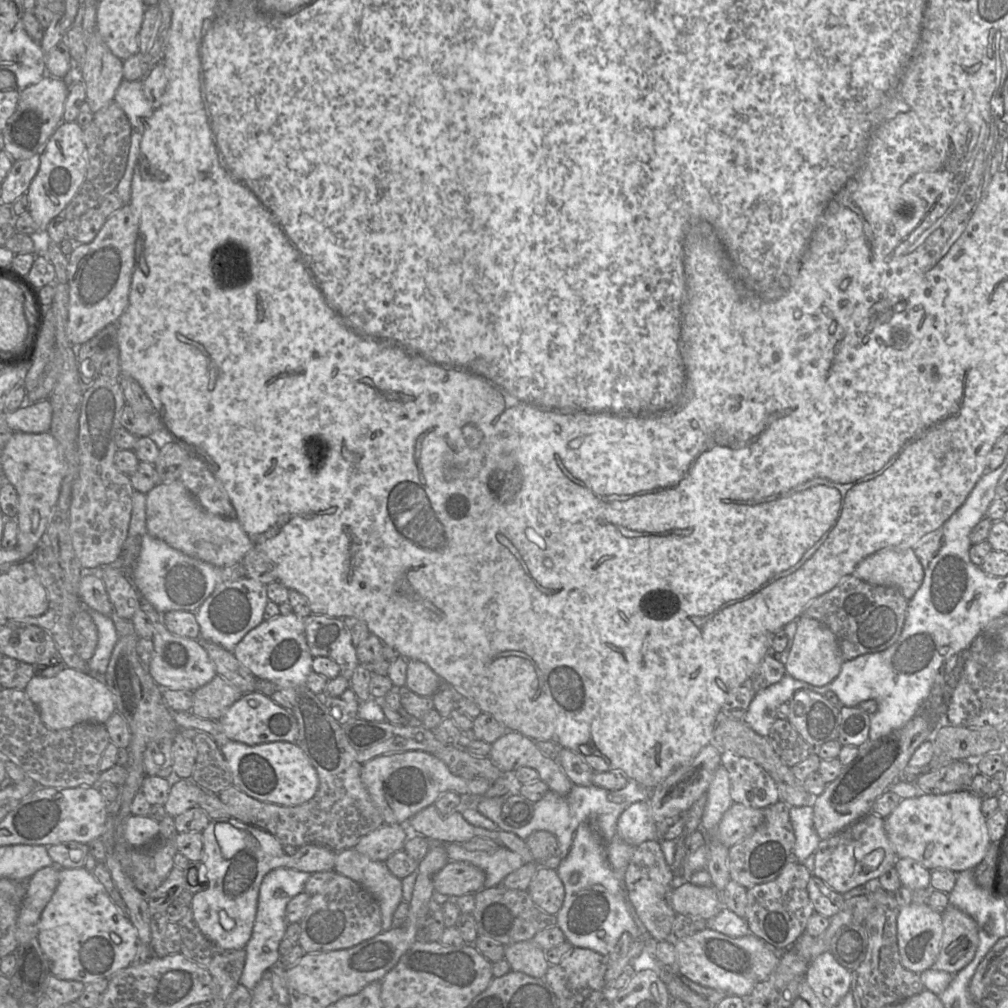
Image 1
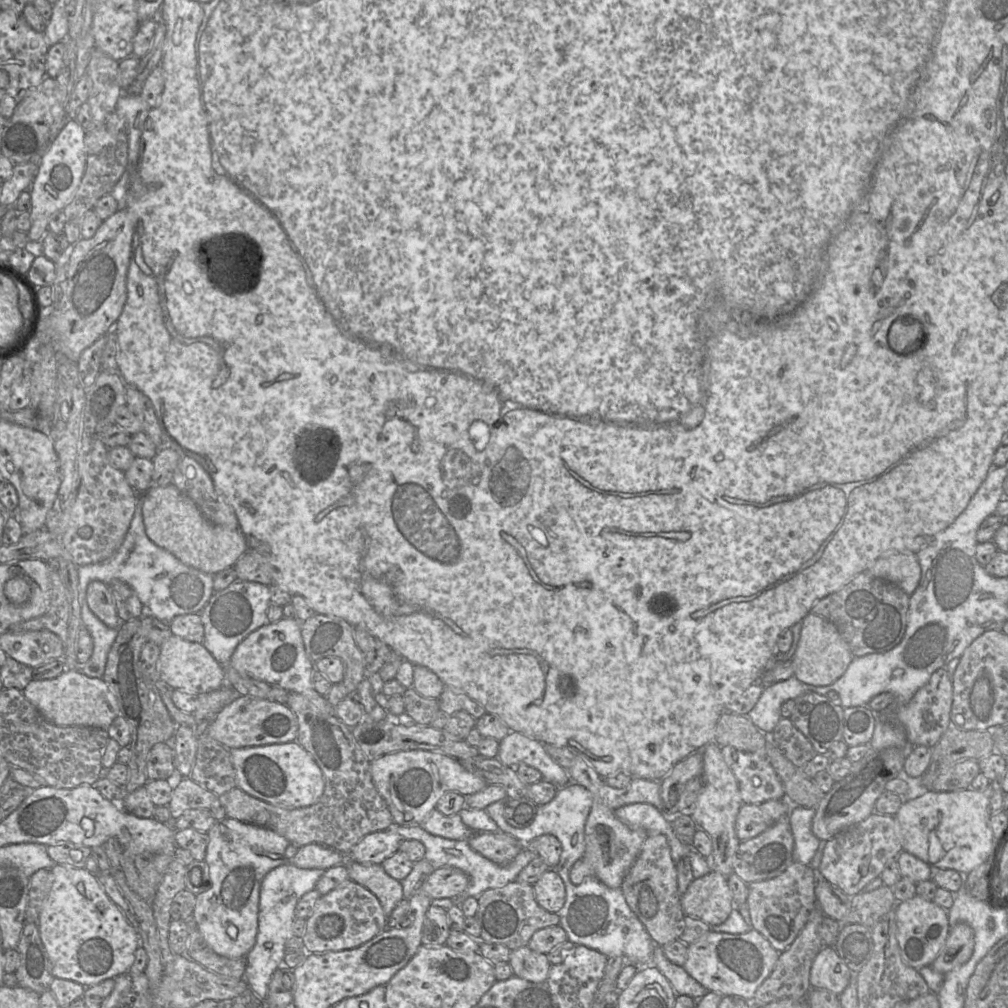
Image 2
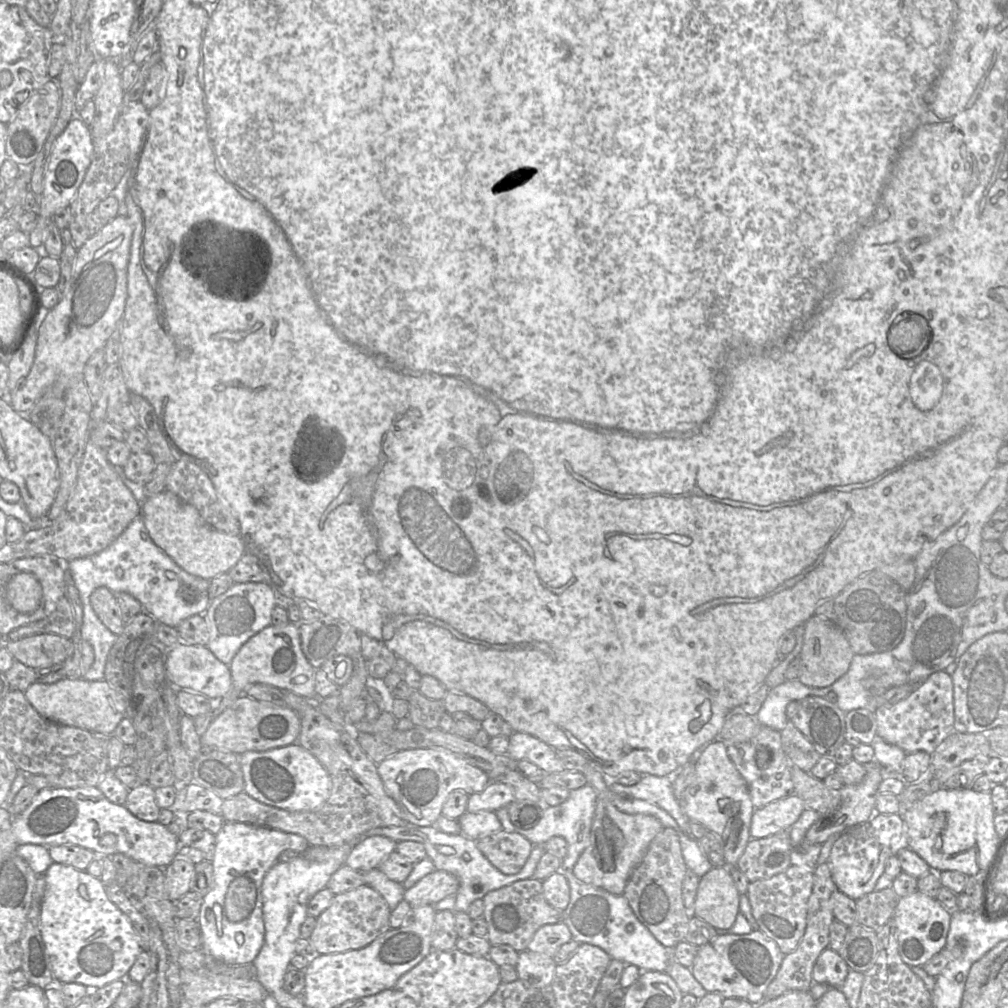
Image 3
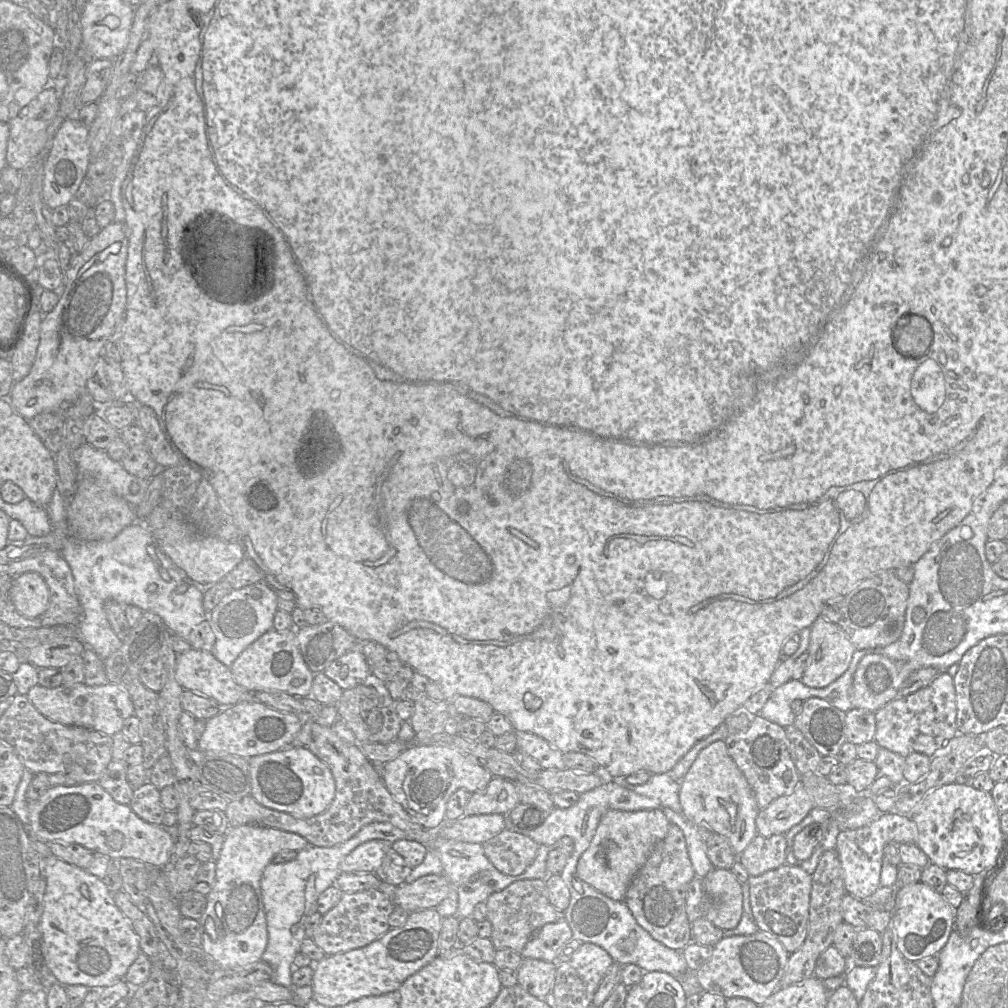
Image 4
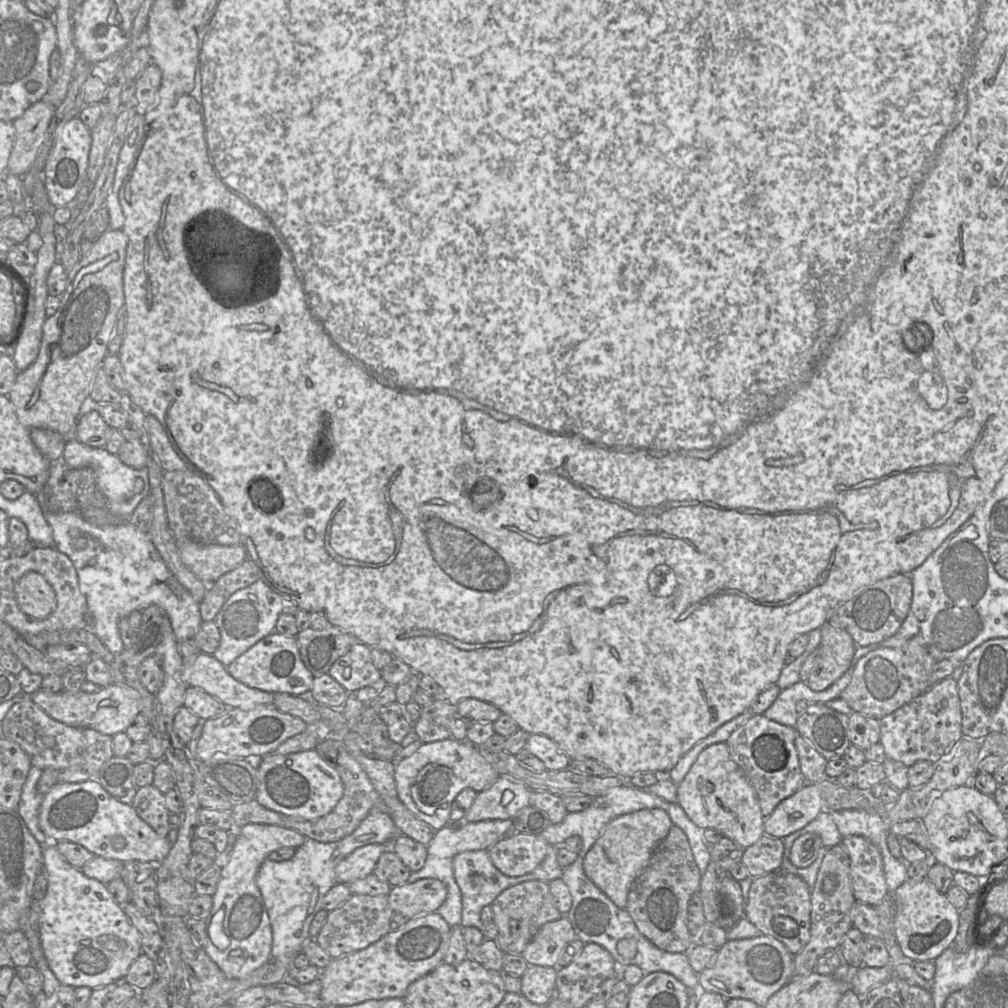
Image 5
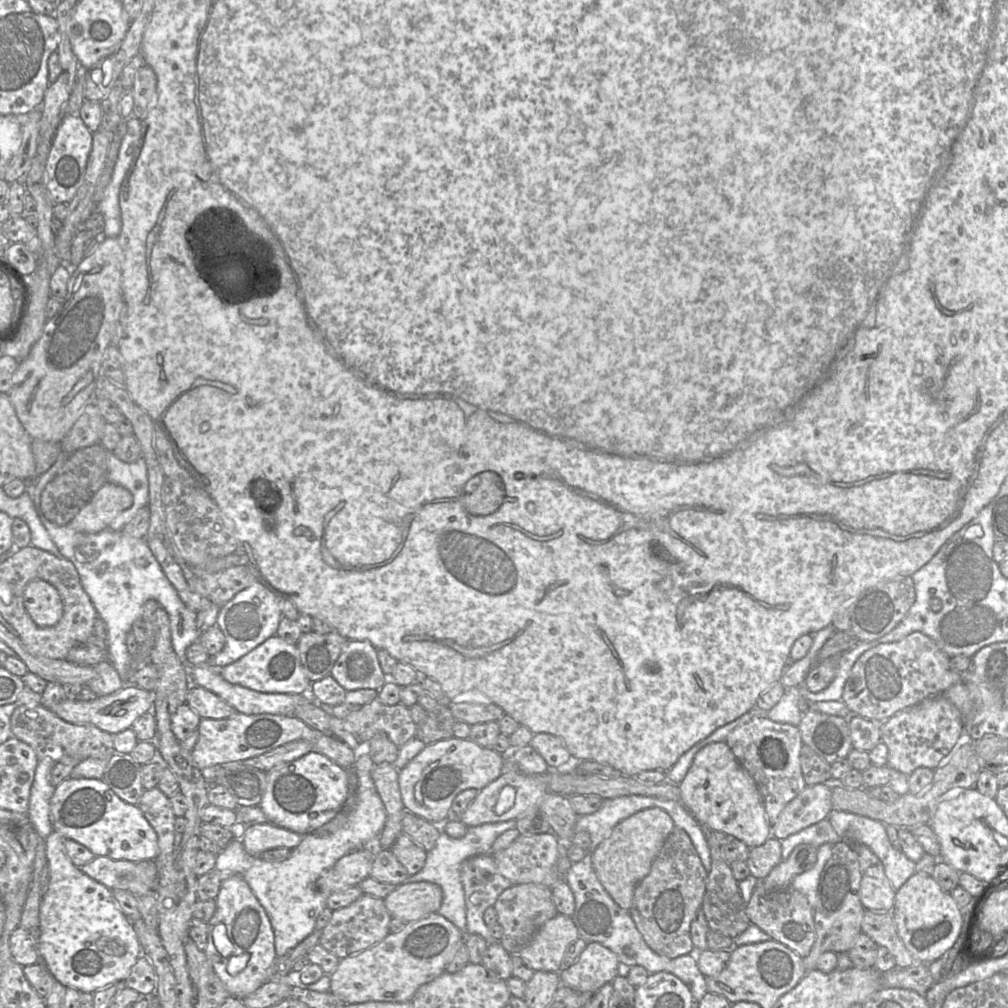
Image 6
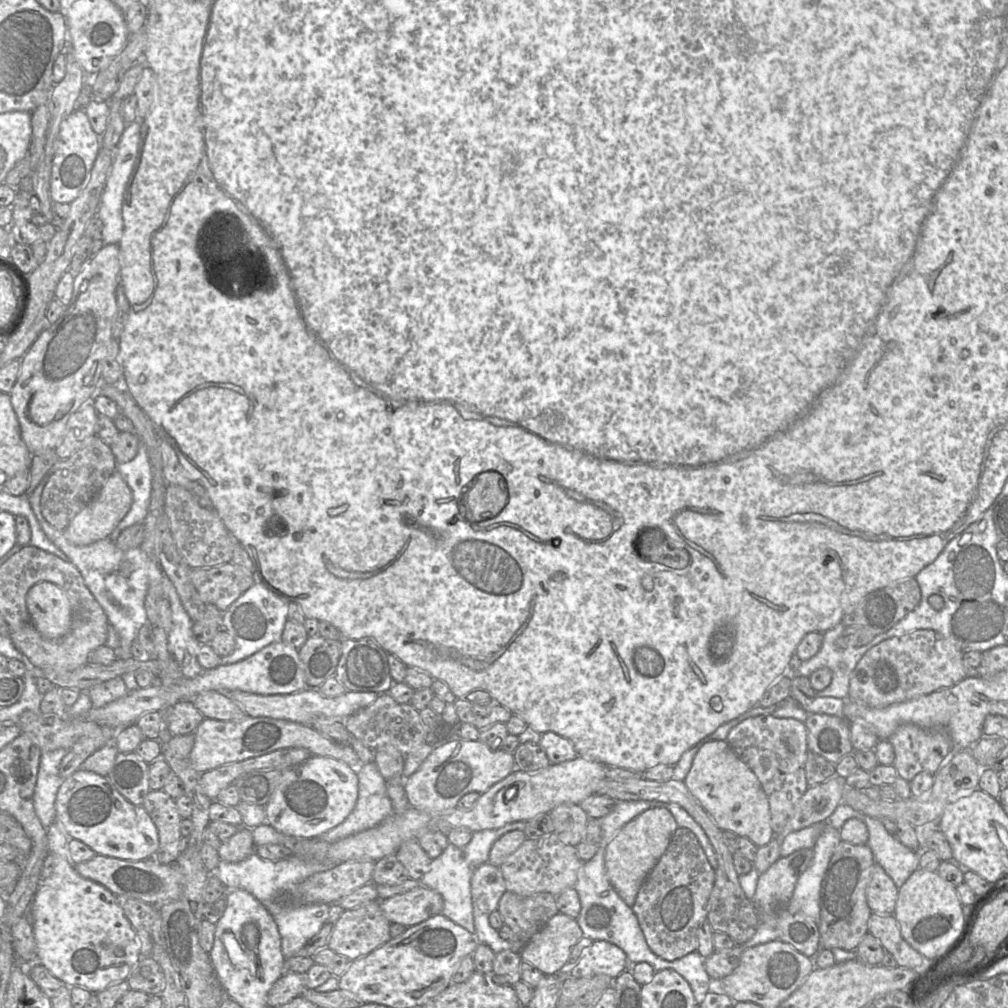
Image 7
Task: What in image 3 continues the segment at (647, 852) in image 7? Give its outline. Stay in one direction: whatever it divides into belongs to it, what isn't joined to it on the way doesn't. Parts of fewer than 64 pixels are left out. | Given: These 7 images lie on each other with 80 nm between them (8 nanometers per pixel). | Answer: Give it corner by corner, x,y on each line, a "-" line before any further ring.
590,763
582,769
582,774
595,790
596,808
589,844
575,863
573,874
583,883
622,895
632,871
641,863
651,841
663,830
663,826
654,816
627,814
616,809
609,801
610,780

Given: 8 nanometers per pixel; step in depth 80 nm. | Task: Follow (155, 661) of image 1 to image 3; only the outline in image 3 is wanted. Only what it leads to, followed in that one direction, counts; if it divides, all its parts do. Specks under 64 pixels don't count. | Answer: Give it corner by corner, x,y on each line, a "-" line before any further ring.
180,642
165,655
165,680
177,691
196,692
210,699
221,699
232,687
229,666
221,662
206,646

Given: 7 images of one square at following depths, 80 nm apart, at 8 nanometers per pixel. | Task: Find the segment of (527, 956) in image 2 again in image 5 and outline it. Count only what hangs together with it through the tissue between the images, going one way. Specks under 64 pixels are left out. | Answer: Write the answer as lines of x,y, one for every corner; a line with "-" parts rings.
529,965
521,976
521,994
534,1004
546,1006
556,994
556,978
554,967

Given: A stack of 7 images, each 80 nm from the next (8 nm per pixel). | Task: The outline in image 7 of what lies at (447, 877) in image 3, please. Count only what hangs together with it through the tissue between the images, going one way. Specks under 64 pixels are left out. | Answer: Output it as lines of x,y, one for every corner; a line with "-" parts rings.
424,886
379,902
390,923
402,924
406,928
442,914
444,904
440,893

